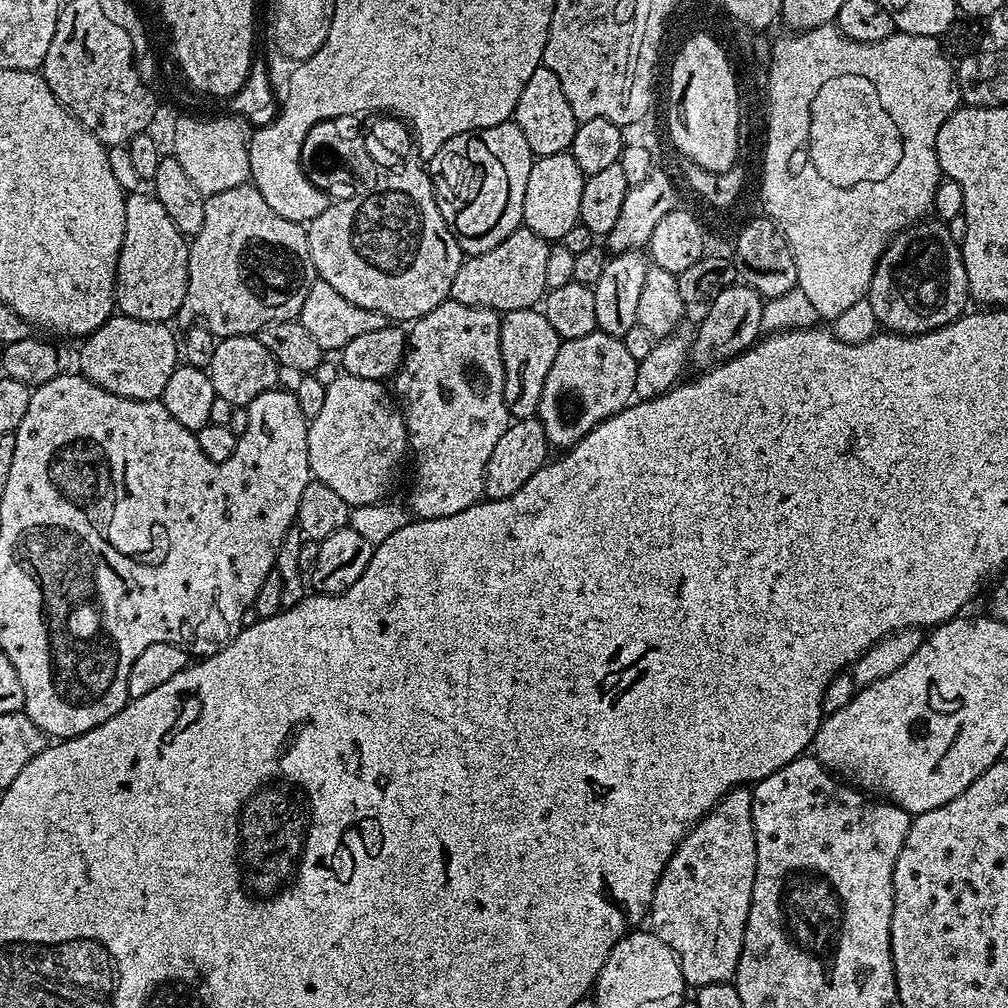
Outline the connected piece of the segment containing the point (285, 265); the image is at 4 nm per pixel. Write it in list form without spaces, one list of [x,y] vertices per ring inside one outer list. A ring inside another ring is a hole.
[[[248,182],[207,197],[204,205],[206,219],[202,222],[202,230],[191,237],[188,246],[188,285],[178,320],[185,326],[199,322],[218,338],[223,338],[251,336],[259,333],[266,322],[297,319],[302,302],[306,302],[306,294],[310,294],[310,286],[318,279],[310,258],[305,225],[282,218],[282,214],[274,214],[274,210],[266,206],[266,198],[262,198],[256,187]]]

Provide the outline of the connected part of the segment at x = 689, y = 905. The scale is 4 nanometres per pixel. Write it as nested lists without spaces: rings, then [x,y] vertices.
[[[732,788],[719,804],[684,836],[656,883],[650,909],[650,931],[666,942],[680,962],[685,985],[693,989],[714,982],[728,982],[736,975],[746,934],[746,918],[754,894],[756,835],[752,821],[752,788]]]

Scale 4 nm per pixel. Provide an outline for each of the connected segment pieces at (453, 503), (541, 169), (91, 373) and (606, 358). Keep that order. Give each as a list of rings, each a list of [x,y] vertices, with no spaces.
[[[449,298],[434,306],[430,314],[415,321],[411,325],[412,332],[410,328],[407,333],[404,361],[394,377],[394,396],[404,414],[411,459],[412,456],[416,459],[416,481],[412,484],[410,508],[421,520],[462,514],[462,510],[481,503],[484,496],[487,462],[498,438],[510,425],[508,407],[504,401],[501,319],[501,313],[495,312],[493,308],[466,306]]]
[[[571,151],[550,154],[533,159],[530,178],[526,178],[523,227],[549,242],[563,241],[566,230],[579,221],[578,205],[582,203],[582,186],[586,177],[578,170]]]
[[[113,314],[81,343],[84,345],[80,348],[79,375],[122,398],[159,400],[170,374],[178,366],[178,336],[176,340],[168,327],[164,322]]]
[[[599,330],[586,334],[586,338],[574,338],[561,343],[554,366],[550,366],[550,374],[546,374],[546,382],[542,386],[538,413],[553,449],[571,448],[586,434],[590,434],[594,426],[633,403],[636,394],[636,361],[626,350],[621,337]]]

